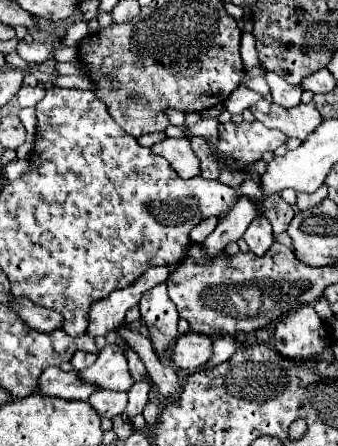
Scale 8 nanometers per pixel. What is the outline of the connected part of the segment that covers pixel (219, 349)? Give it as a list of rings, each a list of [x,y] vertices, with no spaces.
[[[215,337],[213,341],[215,341],[215,353],[213,353],[213,359],[209,359],[209,363],[205,365],[207,369],[227,361],[233,355],[233,351],[239,349],[239,343],[233,337]]]

